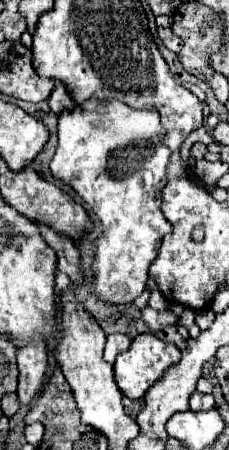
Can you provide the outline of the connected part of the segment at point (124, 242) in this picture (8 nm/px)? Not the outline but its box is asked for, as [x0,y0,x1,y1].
[50,99,170,305]

